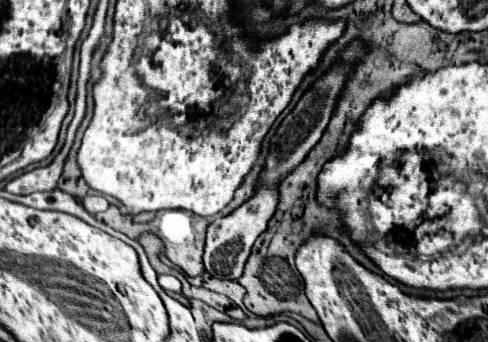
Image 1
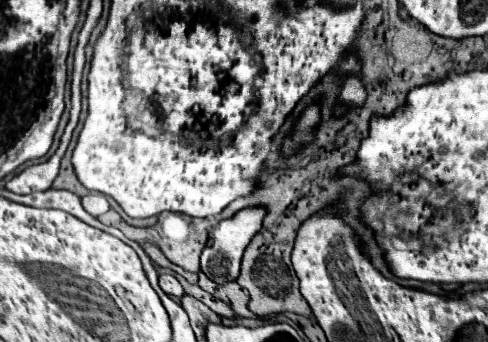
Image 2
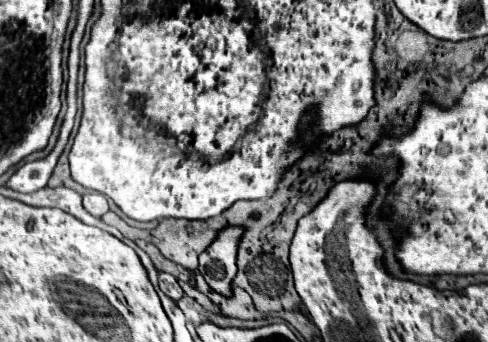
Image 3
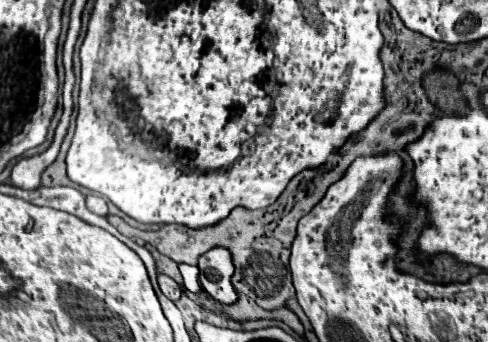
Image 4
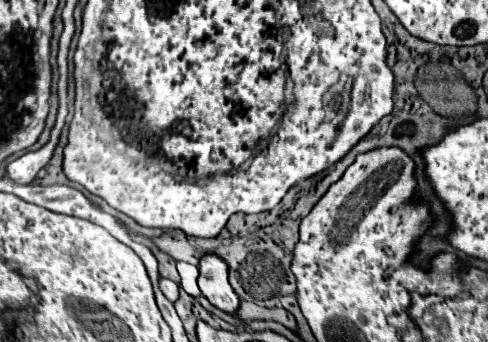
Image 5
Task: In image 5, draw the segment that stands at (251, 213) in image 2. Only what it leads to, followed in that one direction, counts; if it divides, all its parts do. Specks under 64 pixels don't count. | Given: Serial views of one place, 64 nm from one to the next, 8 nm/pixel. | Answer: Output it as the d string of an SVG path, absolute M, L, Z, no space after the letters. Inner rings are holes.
M204 256L200 260L198 286L202 296L218 310L226 314L236 314L240 300L228 282L228 266L218 256Z

